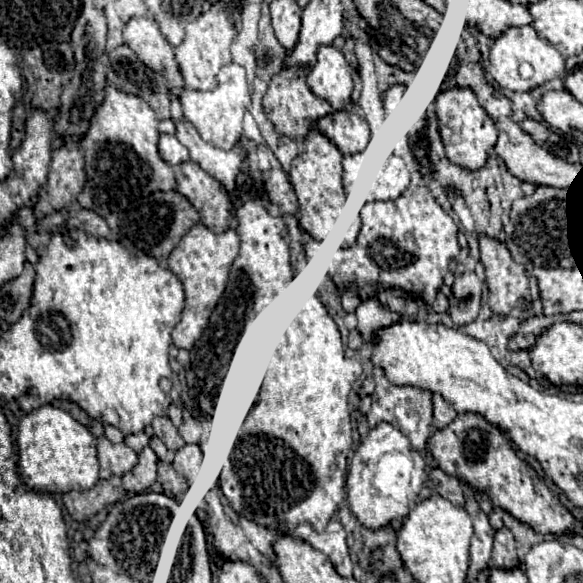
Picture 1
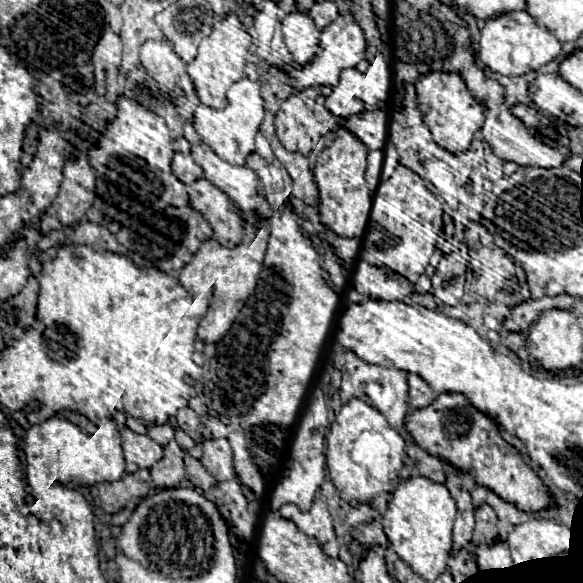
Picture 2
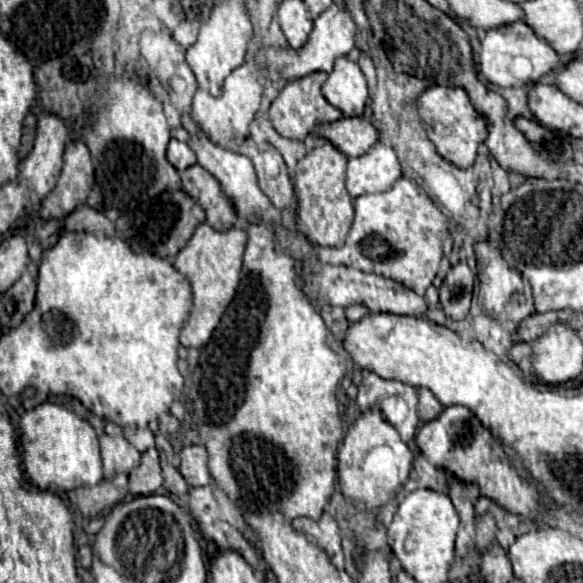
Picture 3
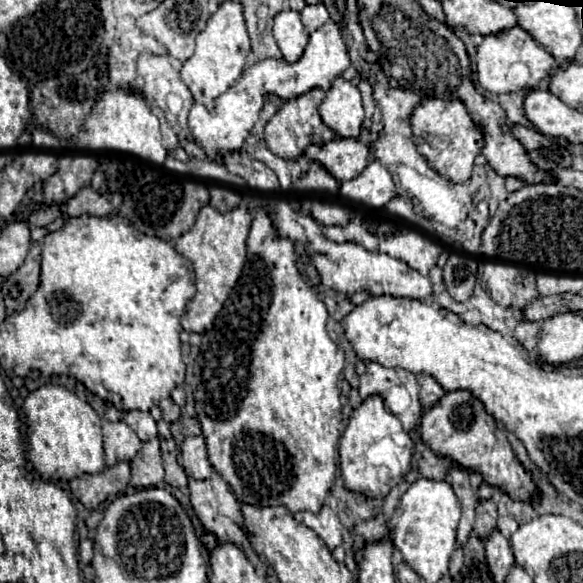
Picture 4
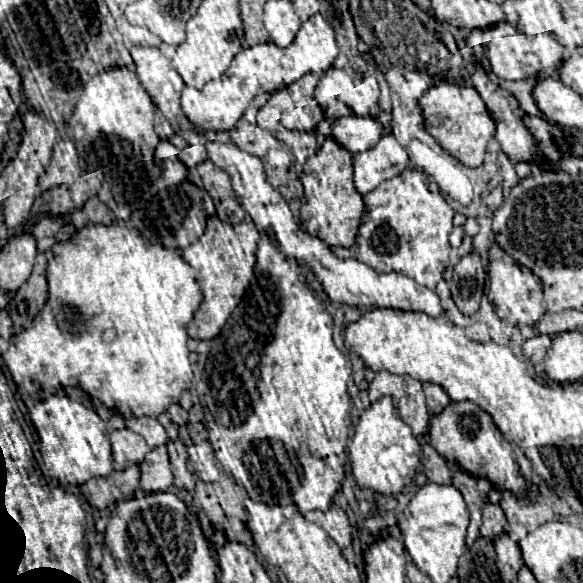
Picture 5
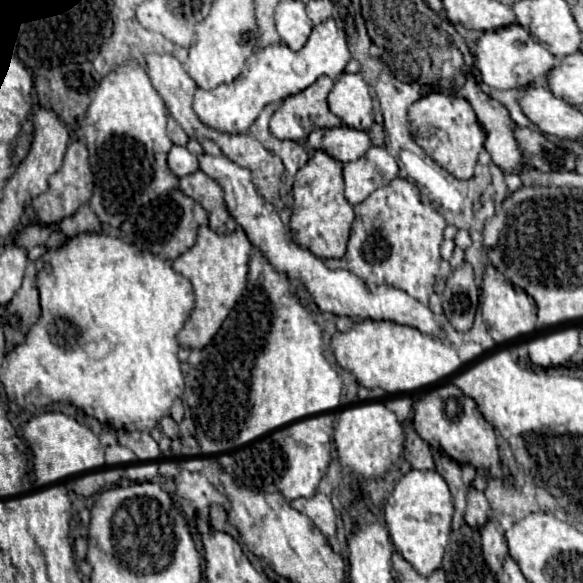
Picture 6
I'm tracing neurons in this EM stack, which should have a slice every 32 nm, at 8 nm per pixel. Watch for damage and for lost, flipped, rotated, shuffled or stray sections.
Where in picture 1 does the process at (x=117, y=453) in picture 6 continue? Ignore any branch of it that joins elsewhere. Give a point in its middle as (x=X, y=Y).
(x=113, y=460)

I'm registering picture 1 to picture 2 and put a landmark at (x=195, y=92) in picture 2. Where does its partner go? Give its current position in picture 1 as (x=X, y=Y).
(x=182, y=74)

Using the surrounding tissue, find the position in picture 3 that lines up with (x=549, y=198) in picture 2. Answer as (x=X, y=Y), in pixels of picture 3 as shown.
(x=557, y=212)

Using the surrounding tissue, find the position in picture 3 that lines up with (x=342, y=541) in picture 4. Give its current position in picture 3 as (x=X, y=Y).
(x=341, y=545)

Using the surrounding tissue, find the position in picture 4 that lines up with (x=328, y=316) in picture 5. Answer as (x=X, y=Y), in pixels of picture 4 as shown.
(x=320, y=305)

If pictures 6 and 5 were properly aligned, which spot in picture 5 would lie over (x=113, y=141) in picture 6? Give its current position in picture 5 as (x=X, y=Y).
(x=100, y=138)

